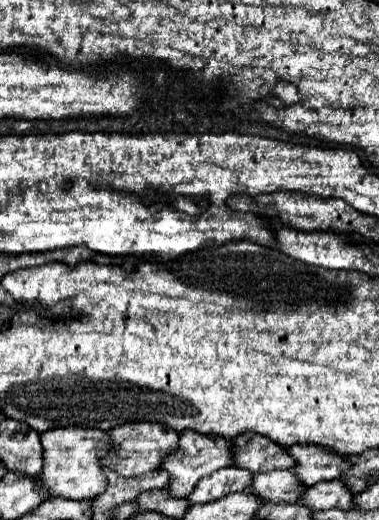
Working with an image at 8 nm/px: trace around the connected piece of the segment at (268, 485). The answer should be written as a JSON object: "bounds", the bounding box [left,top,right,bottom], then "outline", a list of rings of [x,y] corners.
{"bounds":[251,471,305,503],"outline":[[[269,471],[255,475],[251,491],[273,503],[297,503],[305,493],[305,487],[301,481],[297,481],[297,475],[293,475],[293,471]]]}

